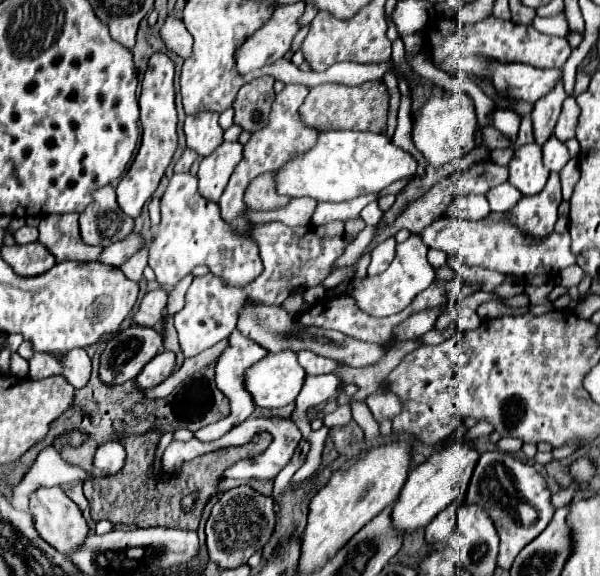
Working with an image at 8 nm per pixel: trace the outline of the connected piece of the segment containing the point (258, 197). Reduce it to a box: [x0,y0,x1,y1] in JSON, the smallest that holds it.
[243,173,289,211]

